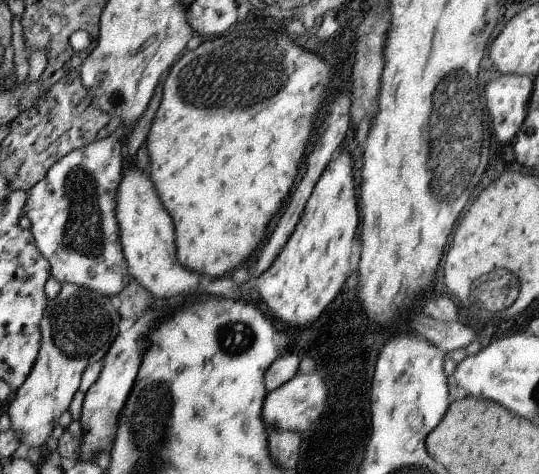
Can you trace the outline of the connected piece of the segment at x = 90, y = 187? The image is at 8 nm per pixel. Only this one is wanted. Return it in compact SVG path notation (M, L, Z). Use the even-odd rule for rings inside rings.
M112 134L67 153L43 180L27 191L27 226L32 228L40 251L51 262L51 275L60 283L86 286L105 296L118 296L127 286L131 275L123 253L115 212L116 192L121 175L122 145L116 139L116 134Z

